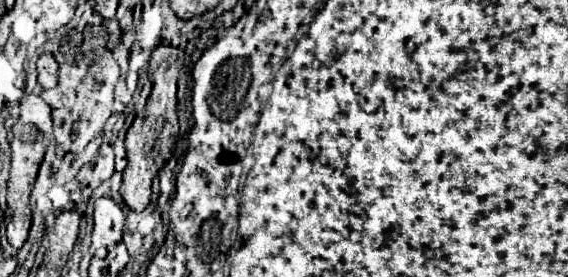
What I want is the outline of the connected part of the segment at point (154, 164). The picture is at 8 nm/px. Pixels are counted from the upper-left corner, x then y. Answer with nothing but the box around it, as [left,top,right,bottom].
[120,49,184,211]

